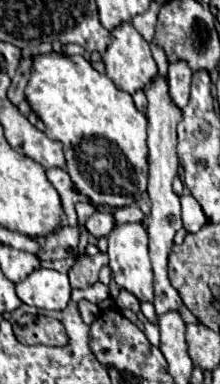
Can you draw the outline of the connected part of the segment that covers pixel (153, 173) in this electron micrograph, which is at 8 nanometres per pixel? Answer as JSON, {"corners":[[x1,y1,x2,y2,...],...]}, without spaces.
{"corners":[[157,77,147,89,145,89,149,107,147,107,147,147,149,147,149,197,151,197,151,215,147,219,149,225,149,253,151,253,151,263,153,263,153,273,155,273,155,311,157,315,163,315,165,311,179,311,185,323,197,321,193,313,183,305,179,293,173,289,167,277,167,257,173,247,173,237,175,233,183,227,181,220,181,209,179,209,179,197,171,189,171,183,177,175,179,169,179,159,177,159,177,123,181,119,181,111,173,105,167,89,167,79]]}

